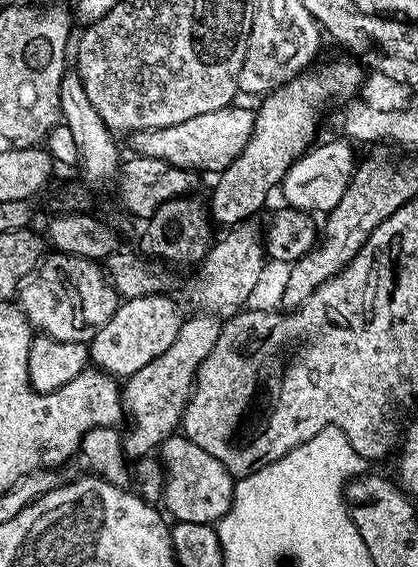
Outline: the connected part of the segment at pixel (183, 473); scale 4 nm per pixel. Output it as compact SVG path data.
M183 434L168 436L160 446L159 459L167 473L163 505L164 511L174 521L183 523L201 523L216 525L222 520L233 505L233 485L235 477L219 462L219 458L211 458L207 450L195 446Z

